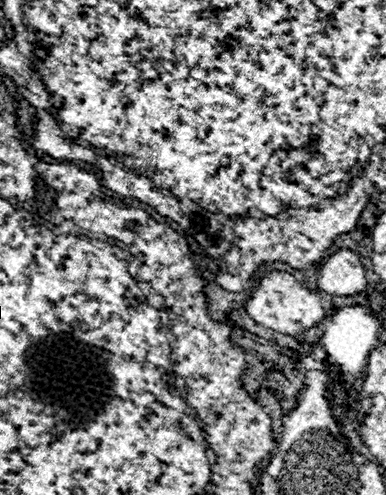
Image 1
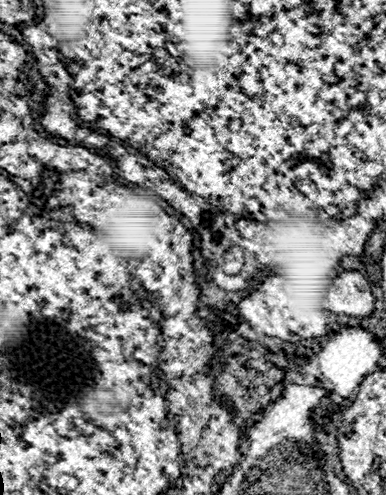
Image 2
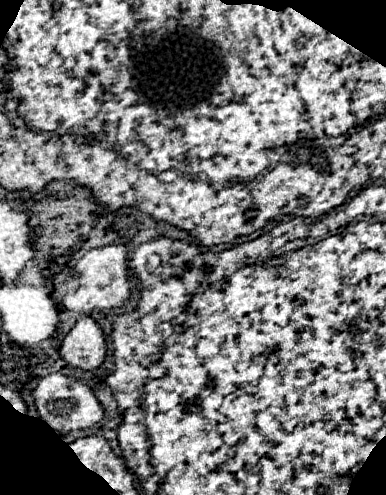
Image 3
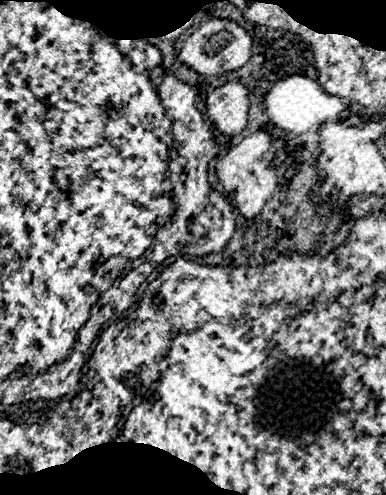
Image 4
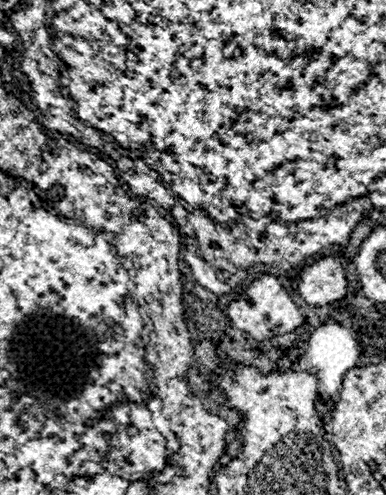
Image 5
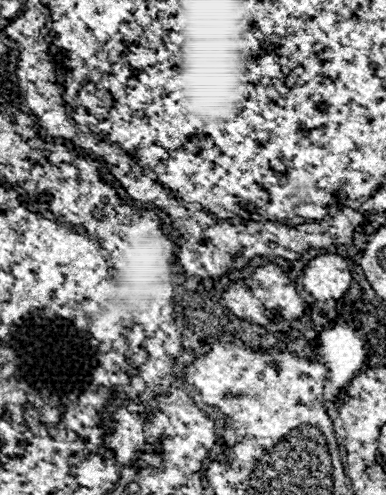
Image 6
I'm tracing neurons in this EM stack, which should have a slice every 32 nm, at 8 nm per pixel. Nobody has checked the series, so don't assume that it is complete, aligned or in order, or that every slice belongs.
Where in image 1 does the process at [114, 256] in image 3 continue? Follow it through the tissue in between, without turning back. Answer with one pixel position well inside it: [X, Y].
[280, 304]

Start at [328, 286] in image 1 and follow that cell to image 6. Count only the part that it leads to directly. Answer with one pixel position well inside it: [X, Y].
[327, 278]

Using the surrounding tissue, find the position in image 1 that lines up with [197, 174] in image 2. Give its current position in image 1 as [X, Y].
[184, 180]

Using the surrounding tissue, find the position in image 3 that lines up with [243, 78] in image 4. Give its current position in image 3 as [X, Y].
[60, 363]

